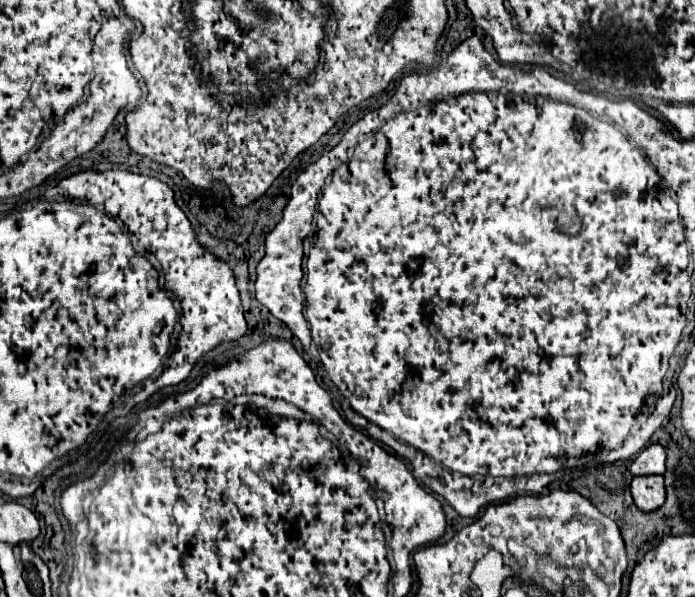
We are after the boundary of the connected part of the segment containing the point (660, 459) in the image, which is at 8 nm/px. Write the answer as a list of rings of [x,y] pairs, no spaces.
[[[650,443],[642,449],[630,465],[632,475],[662,475],[666,463],[666,451],[660,443]]]

